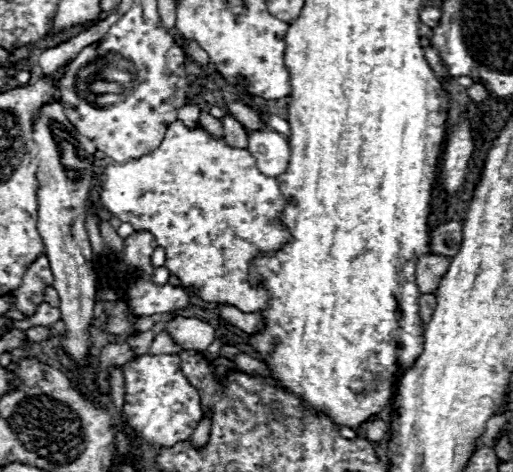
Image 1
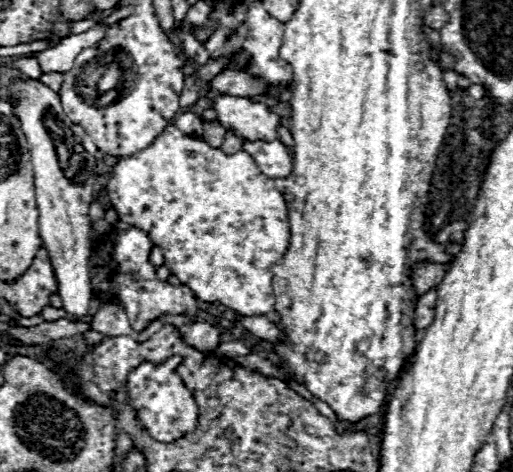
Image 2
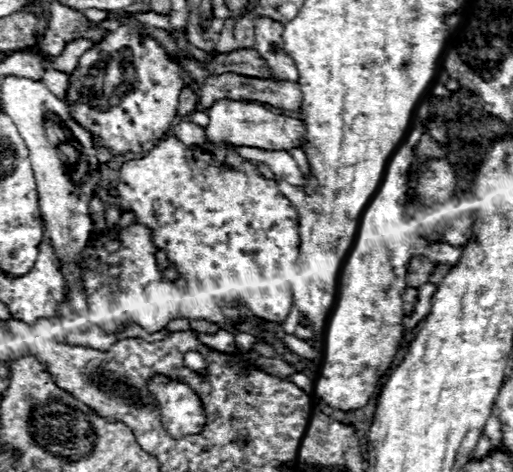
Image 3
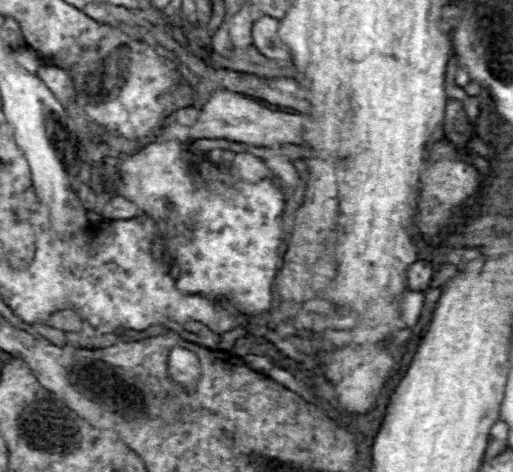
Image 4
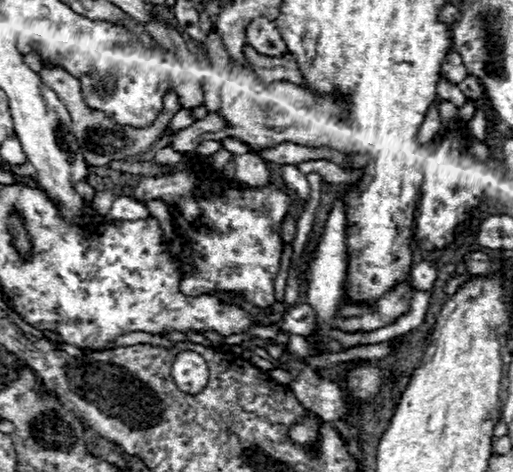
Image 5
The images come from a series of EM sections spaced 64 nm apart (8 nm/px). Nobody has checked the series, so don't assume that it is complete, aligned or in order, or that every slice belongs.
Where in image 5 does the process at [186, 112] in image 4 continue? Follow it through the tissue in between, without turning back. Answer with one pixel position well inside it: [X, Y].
[184, 118]

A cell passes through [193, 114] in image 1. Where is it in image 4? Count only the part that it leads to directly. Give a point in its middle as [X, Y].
[174, 132]

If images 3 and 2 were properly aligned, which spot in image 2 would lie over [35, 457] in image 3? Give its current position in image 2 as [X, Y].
[22, 455]

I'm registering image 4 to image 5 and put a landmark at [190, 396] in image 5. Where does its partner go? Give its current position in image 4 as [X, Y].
[185, 395]

